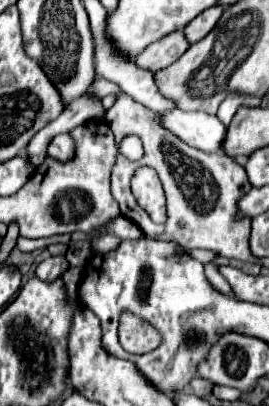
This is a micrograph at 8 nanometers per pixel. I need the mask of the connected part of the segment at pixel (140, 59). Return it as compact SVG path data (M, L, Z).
M173 32L157 42L153 42L151 46L147 46L139 56L137 56L137 64L143 66L143 70L163 70L167 66L171 66L177 58L181 58L181 54L189 48L189 42L185 40L183 32Z

